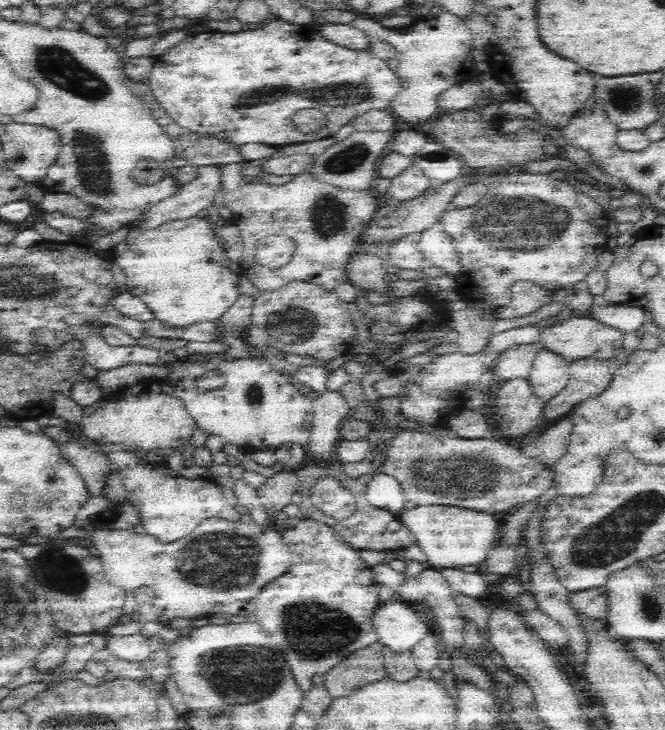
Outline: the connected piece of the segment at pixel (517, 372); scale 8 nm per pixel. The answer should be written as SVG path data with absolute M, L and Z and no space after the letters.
M537 342L508 348L498 356L492 372L504 381L527 378L532 370L532 364L538 350L541 350L541 346Z

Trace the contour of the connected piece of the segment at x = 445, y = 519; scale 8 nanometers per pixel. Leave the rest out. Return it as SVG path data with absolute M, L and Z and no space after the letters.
M420 505L401 514L408 530L425 554L430 568L457 568L474 564L482 567L487 552L498 544L502 519L492 513L460 508L454 505Z

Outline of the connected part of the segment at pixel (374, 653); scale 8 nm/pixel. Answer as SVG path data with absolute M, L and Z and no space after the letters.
M376 642L354 651L324 675L324 685L334 698L350 696L354 690L386 678L382 648Z

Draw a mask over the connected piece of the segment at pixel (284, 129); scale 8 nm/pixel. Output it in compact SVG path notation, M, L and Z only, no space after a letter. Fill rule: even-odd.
M270 13L263 22L266 23L263 27L243 28L238 33L207 30L194 35L188 34L182 42L175 45L169 52L155 58L154 68L150 73L147 83L150 85L159 105L168 113L168 116L172 117L174 122L177 122L186 130L201 135L214 136L222 141L228 141L238 146L248 143L262 143L278 148L288 144L297 144L303 143L304 141L314 141L332 137L344 124L348 124L350 120L356 118L356 116L372 110L385 110L393 101L396 94L398 94L401 84L400 79L396 75L395 68L380 59L380 57L374 56L369 50L358 50L357 52L356 50L349 50L348 48L344 48L344 46L327 42L326 39L322 37L322 34L320 34L318 26L314 24L292 24L276 17L276 15L272 13ZM304 108L318 108L318 110L324 112L325 118L327 119L325 129L322 128L313 134L304 134L296 129L296 125L294 125L292 121L292 116L294 116L298 110L304 110Z

